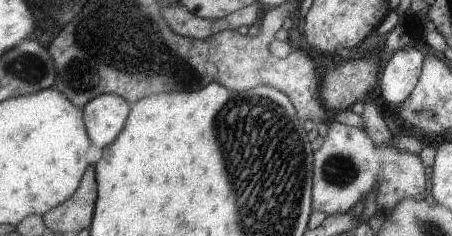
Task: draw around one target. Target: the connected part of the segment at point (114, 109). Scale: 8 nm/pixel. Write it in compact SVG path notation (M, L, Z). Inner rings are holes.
M101 93L92 98L84 108L91 142L103 148L121 134L131 110L129 101L113 93Z

